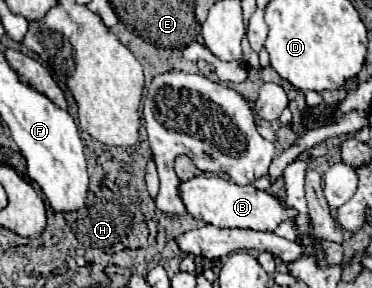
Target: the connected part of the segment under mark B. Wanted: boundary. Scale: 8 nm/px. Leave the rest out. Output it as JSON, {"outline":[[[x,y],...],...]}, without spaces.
{"outline":[[[219,176],[191,178],[187,182],[181,182],[179,190],[187,212],[217,228],[249,228],[273,232],[281,222],[291,222],[293,214],[297,214],[297,210],[289,210],[283,200],[265,190],[257,190],[255,186],[237,186],[235,182],[223,180]]]}

